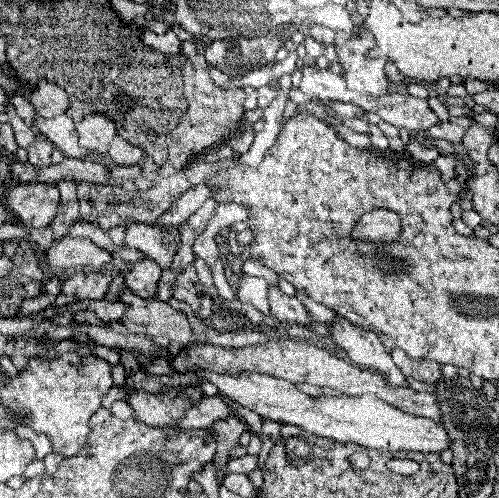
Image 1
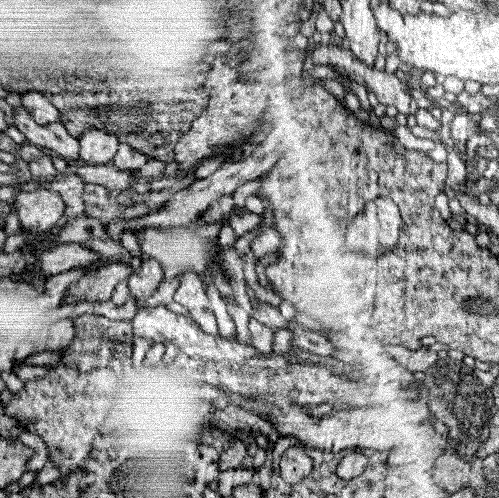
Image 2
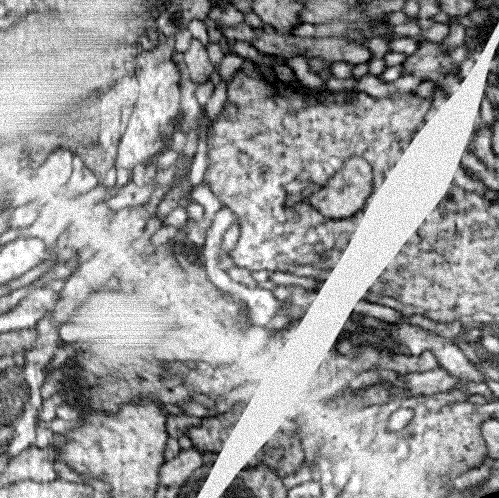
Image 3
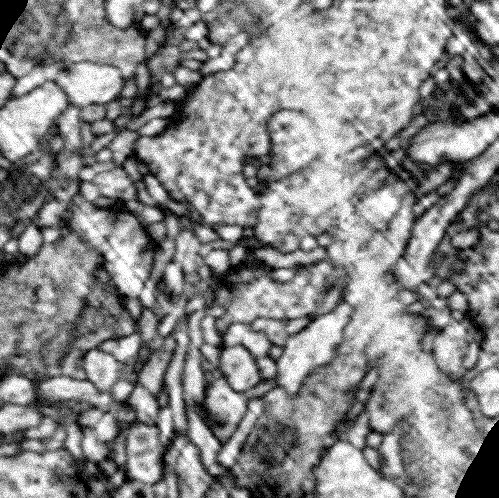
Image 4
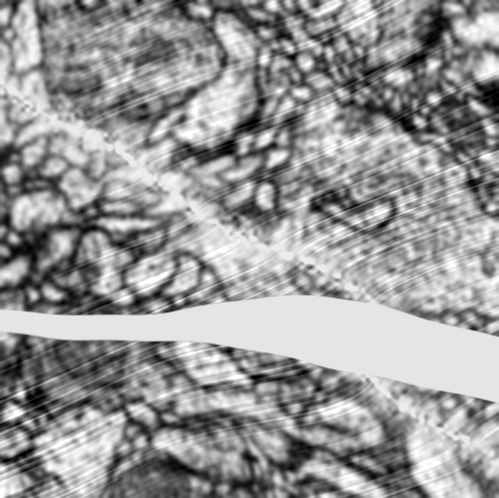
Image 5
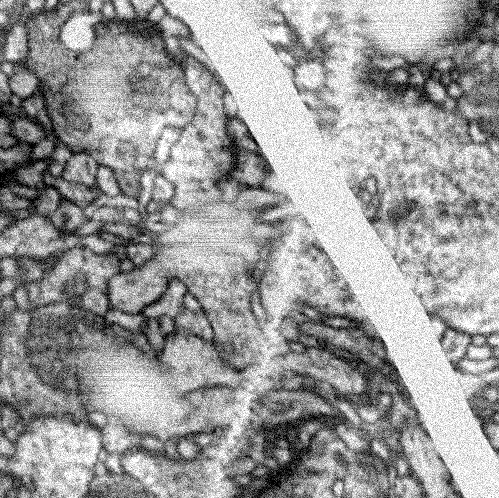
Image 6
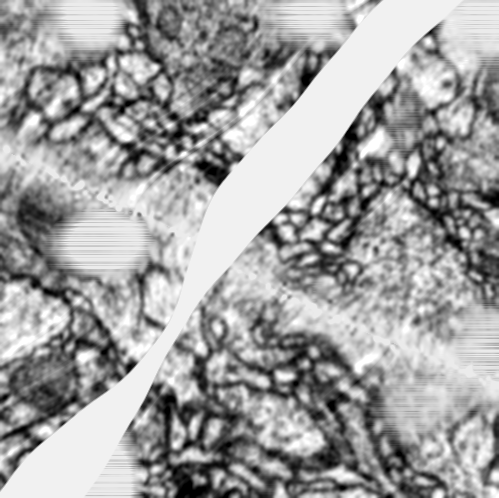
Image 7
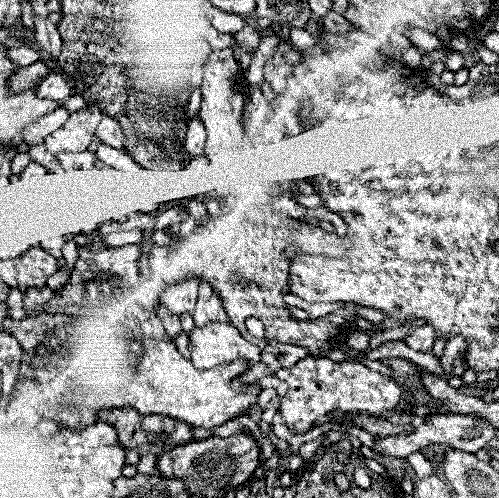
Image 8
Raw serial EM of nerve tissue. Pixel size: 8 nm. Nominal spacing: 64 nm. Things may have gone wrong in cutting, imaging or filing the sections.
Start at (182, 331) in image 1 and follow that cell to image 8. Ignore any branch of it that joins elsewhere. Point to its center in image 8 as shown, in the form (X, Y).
(214, 345)

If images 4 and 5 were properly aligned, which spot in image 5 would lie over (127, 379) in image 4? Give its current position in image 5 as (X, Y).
(103, 166)

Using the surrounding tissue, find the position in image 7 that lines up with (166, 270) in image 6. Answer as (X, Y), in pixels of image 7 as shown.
(157, 186)

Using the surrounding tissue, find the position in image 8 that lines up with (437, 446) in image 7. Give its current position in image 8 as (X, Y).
(486, 349)

